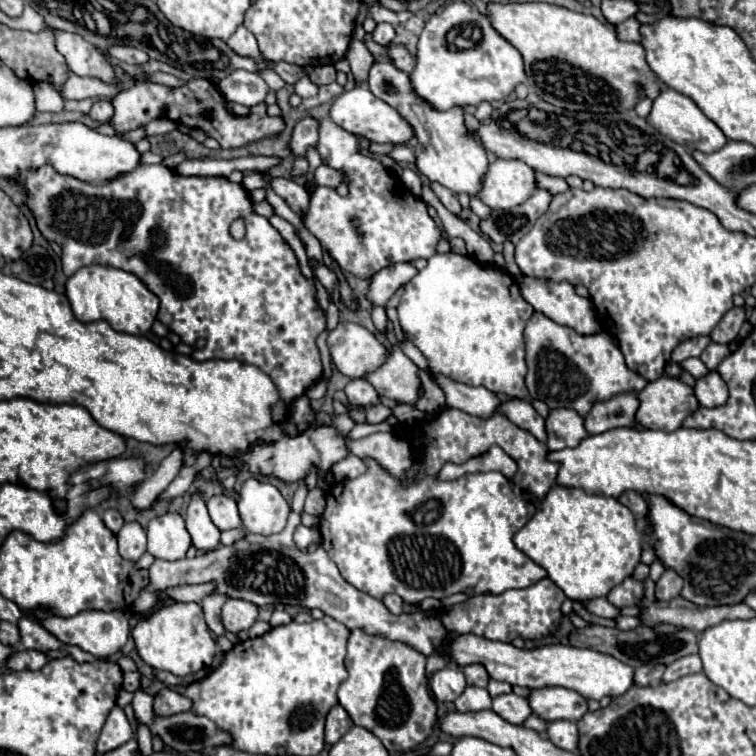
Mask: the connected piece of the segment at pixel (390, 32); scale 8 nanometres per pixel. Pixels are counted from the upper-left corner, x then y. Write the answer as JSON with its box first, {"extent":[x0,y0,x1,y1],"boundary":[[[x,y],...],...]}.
{"extent":[372,24,394,46],"boundary":[[[378,24],[376,26],[376,30],[374,30],[374,34],[372,34],[372,38],[378,42],[378,44],[382,44],[382,46],[386,46],[386,44],[390,44],[392,40],[394,40],[394,28],[390,26],[390,24]]]}

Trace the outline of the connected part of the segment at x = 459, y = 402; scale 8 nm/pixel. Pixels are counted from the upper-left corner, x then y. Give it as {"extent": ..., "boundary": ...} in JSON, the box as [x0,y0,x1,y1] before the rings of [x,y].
{"extent":[436,376,502,418],"boundary":[[[436,376],[436,384],[444,390],[448,408],[458,408],[478,418],[494,416],[494,412],[498,412],[502,404],[502,400],[494,392],[486,390],[484,386],[472,388],[466,384],[458,384],[450,378],[438,378],[438,376]]]}

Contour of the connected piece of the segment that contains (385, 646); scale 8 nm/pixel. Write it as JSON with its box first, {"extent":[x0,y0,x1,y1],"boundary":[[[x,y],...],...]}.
{"extent":[338,628,436,752],"boundary":[[[360,628],[350,630],[348,636],[348,652],[346,652],[346,670],[348,678],[338,688],[338,700],[344,710],[350,714],[352,722],[360,728],[366,728],[374,736],[382,740],[388,752],[410,752],[418,748],[434,730],[436,724],[436,702],[428,692],[426,678],[426,656],[404,642],[394,642],[382,634],[366,634]]]}

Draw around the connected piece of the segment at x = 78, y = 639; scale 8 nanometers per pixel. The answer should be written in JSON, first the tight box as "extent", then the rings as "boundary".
{"extent":[34,610,130,658],"boundary":[[[42,610],[34,612],[38,618],[42,618],[42,624],[48,632],[52,632],[58,640],[62,640],[64,644],[74,644],[80,646],[82,650],[94,654],[96,658],[108,658],[112,654],[116,654],[128,640],[130,634],[130,626],[128,626],[128,612],[122,610],[114,610],[114,612],[98,612],[98,610],[88,610],[82,614],[76,614],[74,618],[58,618],[52,614],[46,614]]]}

